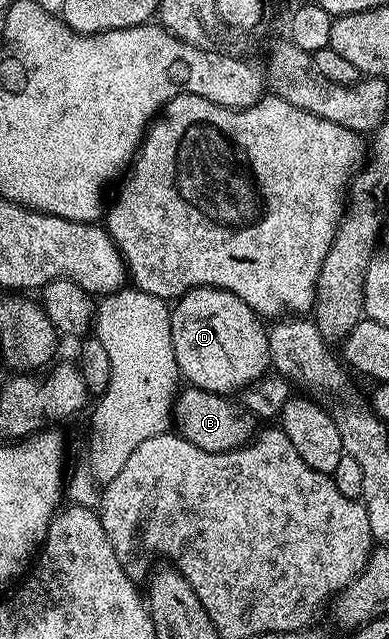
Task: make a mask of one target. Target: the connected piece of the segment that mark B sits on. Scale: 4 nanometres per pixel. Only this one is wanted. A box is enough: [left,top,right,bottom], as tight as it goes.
[173,386,257,452]

